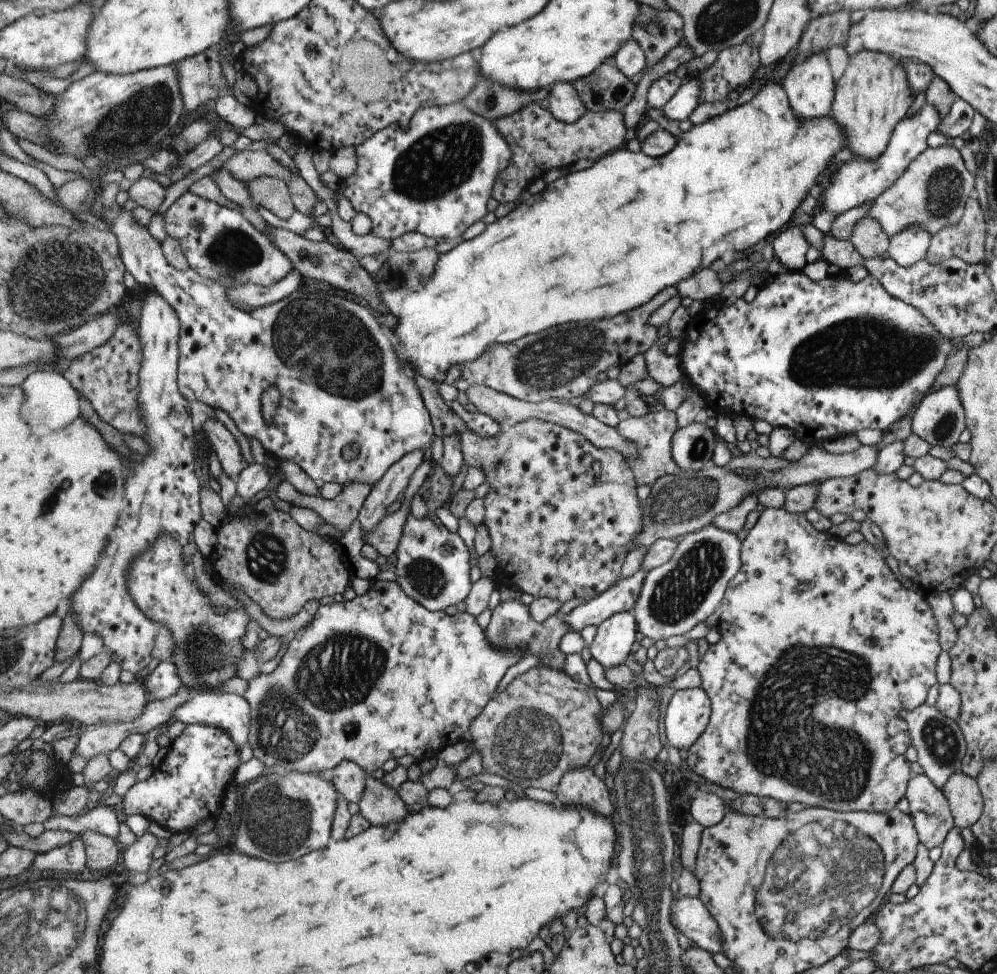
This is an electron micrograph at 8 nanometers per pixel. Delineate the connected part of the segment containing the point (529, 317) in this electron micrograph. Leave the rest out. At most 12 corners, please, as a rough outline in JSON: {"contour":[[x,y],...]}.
{"contour":[[783,86],[615,150],[441,254],[393,340],[645,306],[769,242],[845,148]]}

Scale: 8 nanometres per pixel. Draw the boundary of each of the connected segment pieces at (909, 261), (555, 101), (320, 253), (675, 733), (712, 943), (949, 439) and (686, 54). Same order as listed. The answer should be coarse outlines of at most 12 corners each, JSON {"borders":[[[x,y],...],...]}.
{"borders":[[[909,226],[891,238],[887,254],[909,268],[925,258],[931,234]],[[573,84],[551,86],[547,98],[553,114],[565,124],[587,112]],[[271,228],[305,278],[387,314],[381,290],[351,250]],[[677,690],[663,714],[669,746],[689,750],[705,732],[711,700]],[[699,898],[671,900],[669,920],[711,956],[721,930]],[[959,390],[927,392],[911,434],[953,448],[965,424]],[[687,44],[675,46],[659,64],[643,70],[633,100],[623,110],[627,130],[637,132],[647,110],[647,90],[663,74],[695,58]]]}

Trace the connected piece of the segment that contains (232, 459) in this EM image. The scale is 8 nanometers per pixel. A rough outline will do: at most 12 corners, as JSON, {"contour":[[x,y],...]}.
{"contour":[[217,420],[205,424],[205,434],[223,472],[241,482],[249,468],[239,440]]}

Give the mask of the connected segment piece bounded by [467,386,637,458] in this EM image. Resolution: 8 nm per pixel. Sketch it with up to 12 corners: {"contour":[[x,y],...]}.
{"contour":[[469,386],[469,402],[501,432],[543,420],[583,434],[601,450],[637,458],[637,446],[579,412],[575,402],[525,402],[491,386]]}

